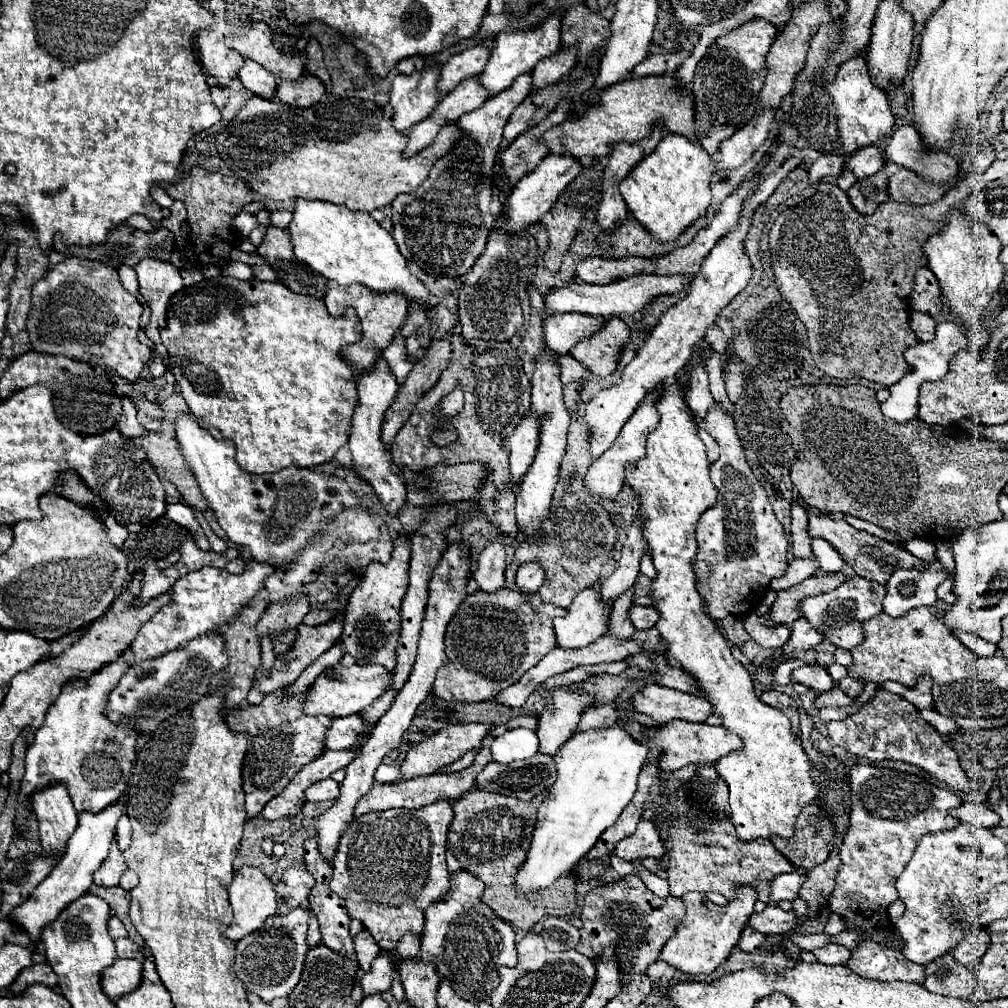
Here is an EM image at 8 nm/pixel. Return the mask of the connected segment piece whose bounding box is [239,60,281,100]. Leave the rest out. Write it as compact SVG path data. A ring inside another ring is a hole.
M245 60L243 68L239 72L239 80L249 92L253 92L257 96L263 96L265 100L275 96L275 88L281 82L277 76L273 76L271 72L267 72L265 68L261 68L253 60Z

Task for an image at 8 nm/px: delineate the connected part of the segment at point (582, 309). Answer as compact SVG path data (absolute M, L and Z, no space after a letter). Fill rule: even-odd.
M675 274L675 276L631 276L625 280L617 280L613 284L595 286L595 284L569 284L565 288L553 288L549 296L545 298L547 310L551 312L579 312L579 314L591 314L591 316L617 316L617 314L635 314L643 312L651 300L665 294L677 294L687 288L687 284L693 280L693 276Z

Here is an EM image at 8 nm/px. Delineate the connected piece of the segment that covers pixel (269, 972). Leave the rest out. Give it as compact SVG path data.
M299 906L287 914L269 916L259 930L237 942L237 956L233 968L247 990L259 994L265 1002L269 1002L273 998L287 996L297 986L309 950L305 942L307 926L309 910Z

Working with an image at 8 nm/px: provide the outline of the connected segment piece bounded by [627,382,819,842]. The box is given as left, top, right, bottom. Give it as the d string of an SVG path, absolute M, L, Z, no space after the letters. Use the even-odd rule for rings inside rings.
M679 382L665 386L661 400L655 404L661 420L649 434L647 456L627 468L627 484L633 486L639 496L641 512L645 514L643 536L649 542L657 570L657 578L651 586L651 598L657 600L653 606L661 612L657 630L669 644L667 656L677 660L681 668L699 682L713 712L723 716L723 726L745 742L743 750L731 752L715 762L715 770L731 790L731 822L737 830L737 838L743 842L773 836L791 838L801 808L815 802L819 788L809 774L811 762L799 738L793 734L789 718L757 698L751 676L731 656L727 640L705 614L705 604L695 588L695 528L699 516L715 506L719 492L711 484L705 444L697 436L699 418L689 410L685 392L687 390Z

